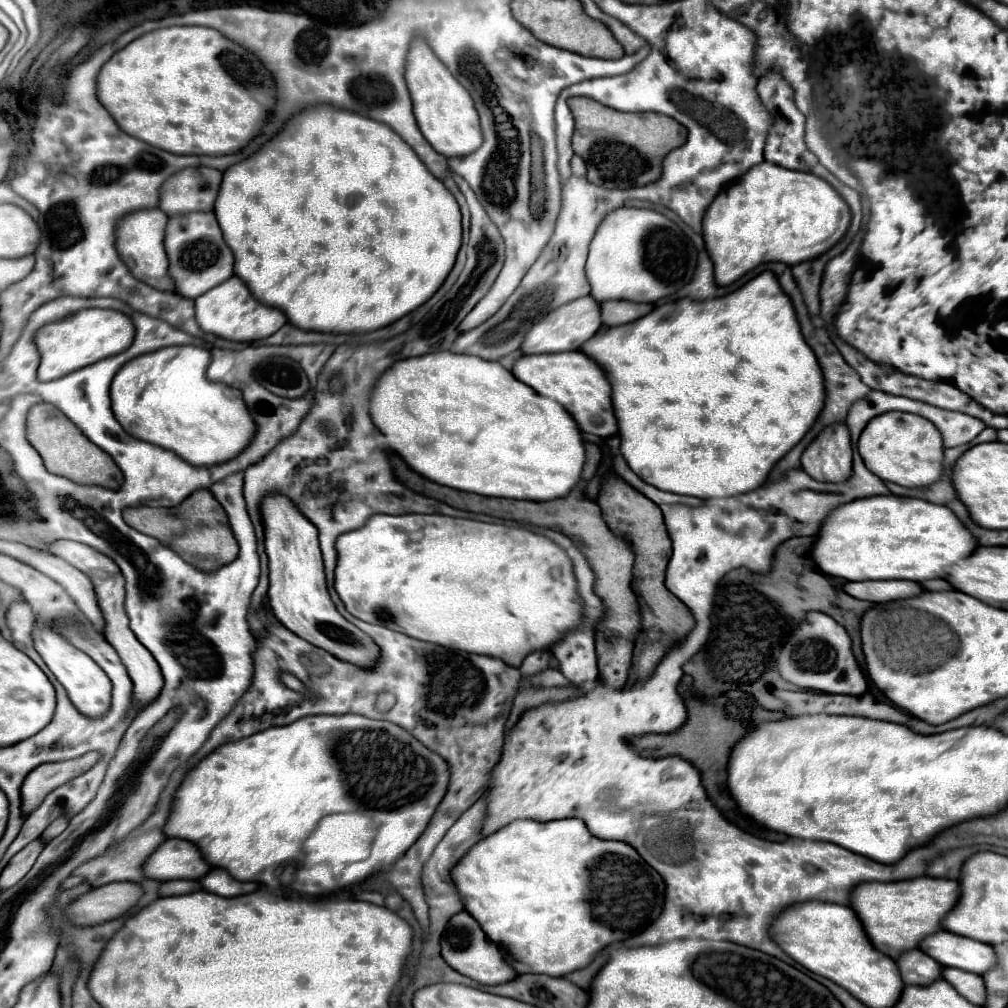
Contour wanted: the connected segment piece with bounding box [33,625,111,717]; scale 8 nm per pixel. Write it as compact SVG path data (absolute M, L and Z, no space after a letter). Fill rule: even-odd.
M37 625L33 631L35 649L41 655L41 659L47 663L51 673L57 677L57 681L65 687L67 697L71 703L85 715L85 717L103 717L107 713L107 707L111 705L111 681L109 677L95 665L91 657L87 657L83 651L69 645L59 633L55 633L51 627Z

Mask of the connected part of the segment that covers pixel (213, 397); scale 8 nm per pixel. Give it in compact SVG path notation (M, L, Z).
M179 345L165 347L147 355L141 355L125 363L111 383L111 403L117 421L123 429L141 441L173 451L177 457L195 467L221 465L243 453L255 437L255 421L243 401L243 393L223 383L213 383L207 379L207 367L211 363L211 353L203 347Z

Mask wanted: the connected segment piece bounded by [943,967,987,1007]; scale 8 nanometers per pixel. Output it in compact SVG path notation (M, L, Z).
M943 969L943 979L951 983L959 995L963 995L969 1003L973 1005L985 1005L987 1003L987 991L985 991L985 981L981 975L967 973L961 969Z

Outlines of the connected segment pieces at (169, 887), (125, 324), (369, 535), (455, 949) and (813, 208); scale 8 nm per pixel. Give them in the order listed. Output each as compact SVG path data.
M165 881L159 889L159 895L183 895L199 889L203 889L199 881Z
M85 309L63 321L49 323L41 327L35 335L35 345L41 353L41 365L37 371L39 381L53 381L73 373L75 369L83 369L101 361L103 357L113 357L115 353L123 353L127 345L131 345L135 337L135 325L131 319L119 311L111 309Z
M419 513L373 515L361 529L339 535L337 553L339 549L341 549L341 561L337 561L337 567L335 567L335 591L351 615L355 615L361 621L383 625L387 629L395 629L399 633L405 633L409 637L415 637L427 643L443 645L447 649L463 649L475 655L491 655L499 659L509 657L509 663L517 667L527 653L549 651L551 645L555 645L555 641L563 639L567 633L571 633L571 629L579 625L579 617L583 617L583 599L577 593L577 581L575 581L571 559L551 539L537 535L529 529L481 523L473 519L457 519L457 517L447 517L447 515L419 515Z
M461 911L449 919L449 923L443 931L443 937L441 937L441 955L455 971L459 971L461 975L467 975L475 981L481 981L483 985L501 985L501 983L507 983L507 981L513 981L515 977L519 977L515 973L515 969L511 967L511 963L507 961L505 953L499 949L499 945L495 945L493 941L487 939L487 935L479 927L479 923L467 911Z
M767 161L749 169L739 181L719 191L715 201L709 205L703 219L703 239L709 257L715 263L715 281L717 285L731 285L741 279L745 273L753 271L761 263L785 263L799 265L805 261L813 261L819 255L827 253L833 245L837 245L847 233L851 223L851 211L847 203L839 197L839 193L821 177L801 171L789 171Z

